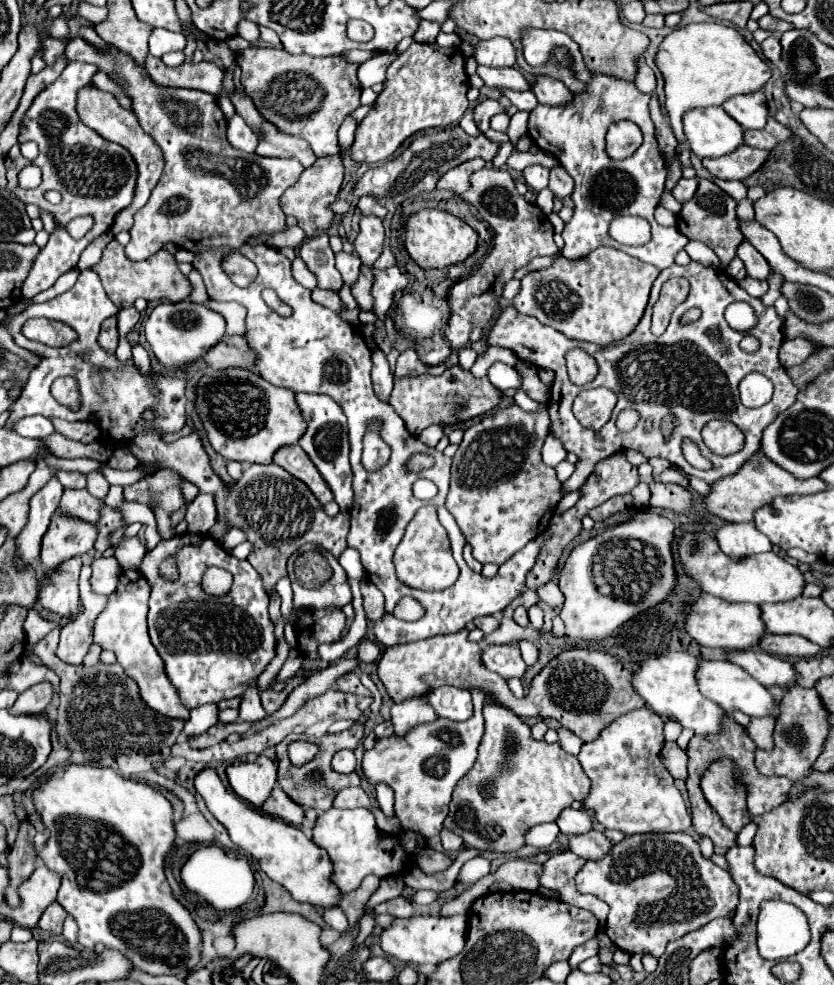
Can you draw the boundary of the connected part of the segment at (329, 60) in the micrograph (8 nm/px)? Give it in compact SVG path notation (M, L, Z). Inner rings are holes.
M250 47L240 51L238 63L242 69L242 87L252 97L264 119L276 125L282 133L304 139L316 157L338 155L338 127L344 117L360 107L358 65L342 57L310 57L290 55L278 47Z

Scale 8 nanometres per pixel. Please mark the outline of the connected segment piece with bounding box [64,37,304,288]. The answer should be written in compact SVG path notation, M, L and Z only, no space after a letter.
M76 37L68 43L64 55L68 61L94 63L110 73L130 95L140 127L152 135L164 151L164 173L152 189L150 201L134 215L134 227L130 229L132 241L126 245L126 257L130 257L130 261L146 261L168 241L192 253L230 249L222 259L222 269L234 284L249 287L258 272L240 249L250 245L254 237L286 229L280 197L298 181L304 167L296 159L268 159L232 149L226 139L226 119L216 97L192 89L162 89L148 79L144 67L138 67L128 55L114 47L98 51Z

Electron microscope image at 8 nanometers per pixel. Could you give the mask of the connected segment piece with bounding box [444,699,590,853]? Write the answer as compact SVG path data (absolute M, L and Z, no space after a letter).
M492 699L484 701L484 721L486 733L478 747L478 759L474 767L456 783L452 793L450 811L444 821L444 827L454 831L464 839L466 847L486 849L486 851L502 851L514 853L526 845L524 835L538 823L556 821L556 817L570 807L572 801L582 801L588 795L590 781L582 773L578 759L566 753L560 743L546 743L536 741L530 735L530 727L516 717L512 711L496 705Z

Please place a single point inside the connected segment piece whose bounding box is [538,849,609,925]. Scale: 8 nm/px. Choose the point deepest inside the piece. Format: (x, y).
(558, 873)

